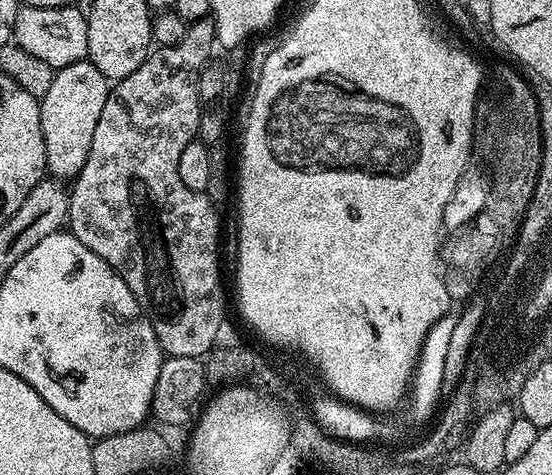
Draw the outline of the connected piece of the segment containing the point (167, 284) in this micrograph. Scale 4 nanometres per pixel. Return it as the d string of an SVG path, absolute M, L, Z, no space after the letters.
M210 19L194 21L188 27L185 38L181 42L174 44L172 48L156 47L154 51L148 55L145 62L141 62L141 66L137 66L137 70L133 70L133 74L129 74L129 78L124 80L114 81L113 87L108 91L105 98L105 107L101 110L101 118L97 121L97 130L93 130L93 146L89 150L89 158L85 162L85 166L79 171L78 176L75 177L73 183L69 188L69 210L67 211L67 224L69 225L69 231L71 235L77 237L81 243L85 246L89 246L89 250L93 250L93 254L97 254L97 258L101 258L106 262L118 276L123 279L125 286L129 286L129 290L133 290L133 298L137 298L139 305L143 307L143 313L149 318L149 322L153 326L153 330L157 334L157 342L163 347L164 353L167 356L180 356L181 358L203 358L212 348L216 347L217 341L215 340L219 336L219 331L223 328L223 280L219 277L219 212L220 210L214 203L211 202L207 193L198 192L197 190L189 190L189 186L185 186L185 182L181 182L181 174L177 170L177 161L181 159L181 154L185 151L185 146L189 146L191 140L198 137L199 117L201 113L201 101L198 92L198 80L199 76L203 72L203 68L209 64L209 58L207 55L211 52L211 44L216 43L215 39L215 26Z

